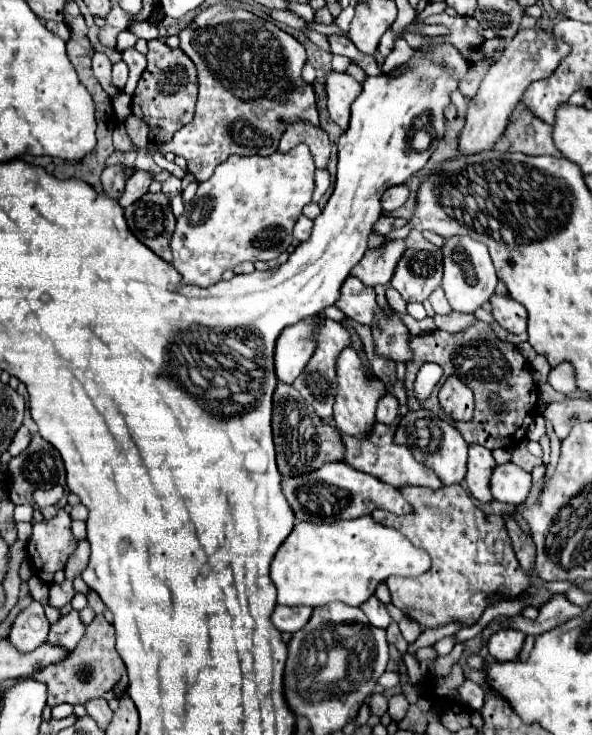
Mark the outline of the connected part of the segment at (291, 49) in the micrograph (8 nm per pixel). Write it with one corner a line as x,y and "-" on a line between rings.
211,5
207,9
203,9
181,33
179,33
179,39
181,39
181,49
191,57
191,61
195,63
197,67
197,77
199,77
199,101
197,101
197,111
195,111
195,119
191,123
187,123
183,129
179,129
173,139
169,143
163,143
163,145
147,145
147,151
151,155
155,155
155,151
159,151
161,155
173,151
175,155
181,155
187,159
187,167
189,171
195,175
197,181
205,181
211,177
213,169
217,167
217,163
223,163
227,157
231,155
271,155
273,151
277,151
277,145
279,145
279,137
281,133
285,131
285,127
297,119
307,119
311,121
313,125
319,125
319,115
317,115
317,107
315,107
315,93
313,93
313,87
303,83
301,79
301,69
305,65
305,47
289,33
281,31
279,27
275,27
271,21
251,13
251,11
243,11
243,9
233,9
229,5

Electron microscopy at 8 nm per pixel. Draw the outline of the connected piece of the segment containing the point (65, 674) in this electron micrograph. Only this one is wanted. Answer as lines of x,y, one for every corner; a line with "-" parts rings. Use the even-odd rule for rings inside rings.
97,615
89,623
85,637
73,649
73,657
69,657
69,661
61,661
61,665
49,665
49,669
41,669
41,673
35,673
33,679
45,681
49,685
47,705
51,707
59,703
85,705
85,701
95,697
121,697
127,689
127,667
115,649
115,627
107,623
103,615

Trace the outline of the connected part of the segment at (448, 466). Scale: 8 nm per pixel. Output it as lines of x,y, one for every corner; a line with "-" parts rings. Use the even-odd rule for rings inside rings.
427,409
407,413
405,417
401,417
393,439
397,445
407,445
419,463
433,469
445,487
463,481
467,465
467,443
461,433
451,423
443,421
439,415

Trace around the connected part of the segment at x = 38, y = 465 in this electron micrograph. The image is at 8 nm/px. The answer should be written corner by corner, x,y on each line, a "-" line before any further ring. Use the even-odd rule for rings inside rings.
25,411
25,419
23,419
23,425
31,429
31,443
29,447
19,453
17,457
13,457
9,463
7,463
7,471
5,471
5,483
7,483
7,489
9,489
9,499
15,503
15,505
21,505
21,503
31,503
35,505
33,501
33,491
39,487
39,489
49,489
53,485
63,485
65,487
65,467
63,467
63,459
59,455
59,451
47,443
39,433
37,433
37,425
35,421
31,419
31,413

